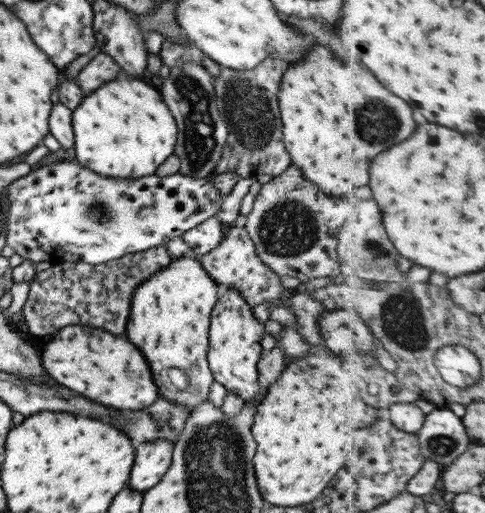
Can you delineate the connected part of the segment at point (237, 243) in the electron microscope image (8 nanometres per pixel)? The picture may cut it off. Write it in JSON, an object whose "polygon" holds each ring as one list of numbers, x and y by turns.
{"polygon":[[233,225,226,227,223,239,218,246,196,259,200,267,206,270,206,273,214,280,214,285,221,290,228,287,236,289,251,308,259,303,276,303,284,295,285,289,280,285,278,276,256,257,252,241,243,227]]}

